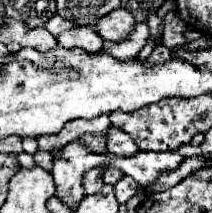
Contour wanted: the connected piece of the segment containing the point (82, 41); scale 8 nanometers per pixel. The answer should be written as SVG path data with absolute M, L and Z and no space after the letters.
M80 26L80 28L72 28L66 30L62 34L58 34L58 46L62 48L82 48L86 52L100 52L102 50L102 38L100 34L92 28L92 26Z

